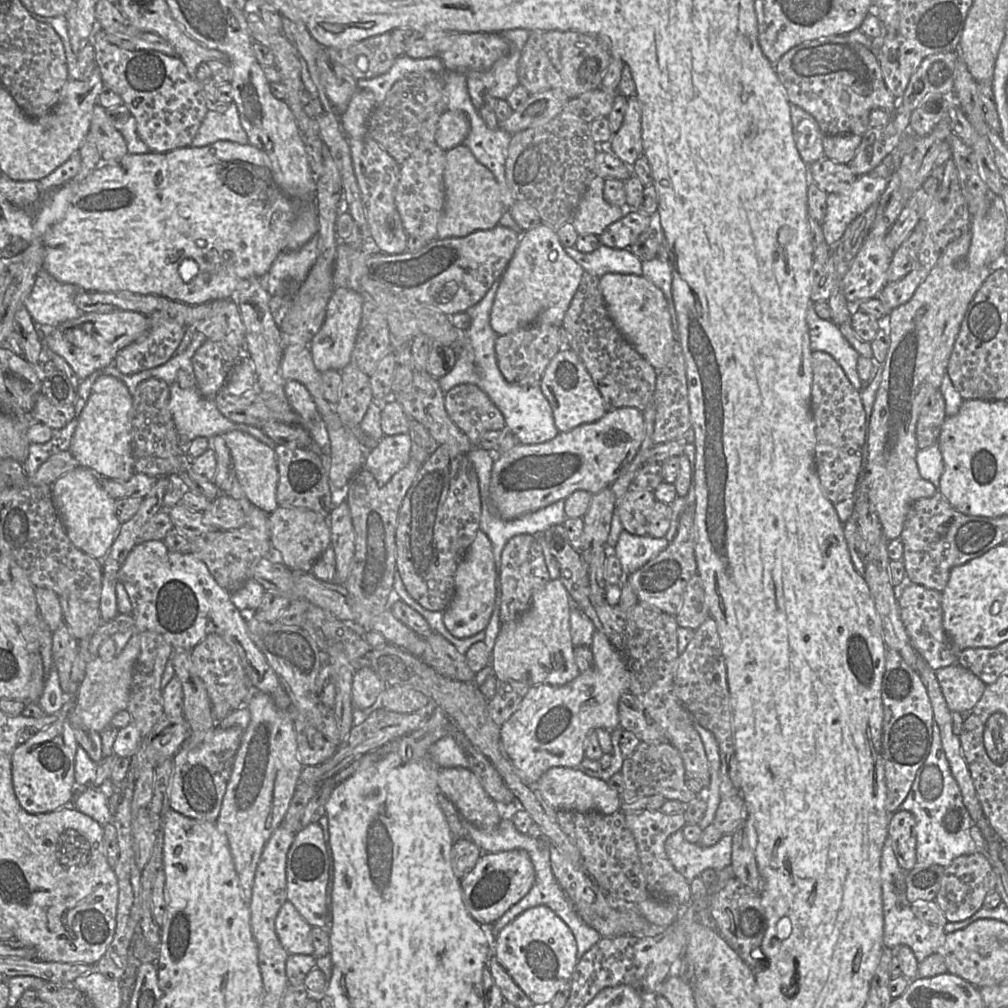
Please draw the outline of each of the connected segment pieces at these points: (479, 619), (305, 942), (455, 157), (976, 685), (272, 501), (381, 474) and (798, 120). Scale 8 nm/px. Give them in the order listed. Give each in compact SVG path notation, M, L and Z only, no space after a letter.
M478 531L455 575L455 594L443 611L443 622L448 631L459 639L469 638L484 631L494 608L499 605L501 586L495 566L493 546L483 531Z
M288 900L282 905L275 919L277 936L289 954L313 954L311 928Z
M464 144L445 152L444 189L445 204L438 223L438 239L464 237L475 231L490 230L499 225L500 218L507 211L493 174L476 160Z
M960 665L946 666L935 673L951 712L971 710L986 688L986 684L975 674Z
M240 430L223 434L223 439L230 452L231 467L235 479L243 489L245 497L267 514L275 511L279 507L276 496L279 472L274 448Z
M409 434L383 435L377 445L366 452L363 468L369 470L379 486L387 484L411 460Z
M791 104L790 111L796 147L803 161L811 165L824 157L825 134L815 118L802 108Z

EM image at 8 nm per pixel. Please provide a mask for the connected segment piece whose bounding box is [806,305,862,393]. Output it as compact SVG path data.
M812 305L807 309L806 321L812 351L830 354L843 369L854 389L860 393L862 381L857 372L857 362L860 357L858 352L849 344L838 326L831 320L820 318Z

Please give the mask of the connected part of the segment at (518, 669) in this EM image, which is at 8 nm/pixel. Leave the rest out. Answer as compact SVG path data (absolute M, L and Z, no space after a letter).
M551 579L533 595L524 613L501 624L490 657L490 666L497 679L562 686L577 678L581 672L575 661L570 614L571 599L567 589L560 579Z

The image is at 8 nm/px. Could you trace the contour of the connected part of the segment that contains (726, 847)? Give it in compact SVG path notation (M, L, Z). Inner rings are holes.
M680 829L666 839L665 850L674 868L690 882L705 869L722 871L730 865L732 839L731 834L726 834L715 845L703 847L687 841Z

